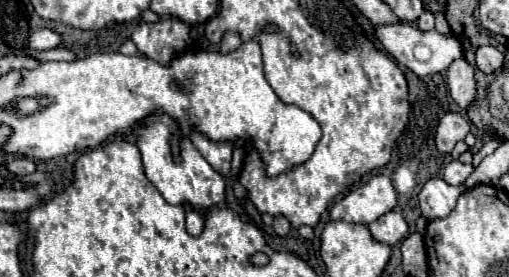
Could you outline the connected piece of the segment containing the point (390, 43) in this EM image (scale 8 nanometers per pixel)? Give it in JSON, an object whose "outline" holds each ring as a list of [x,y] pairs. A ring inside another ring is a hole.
{"outline":[[[396,23],[396,25],[378,25],[376,35],[382,41],[382,45],[388,49],[388,53],[402,65],[406,65],[410,71],[414,71],[418,77],[434,75],[444,71],[454,59],[464,57],[460,43],[454,37],[444,37],[436,29],[432,31],[420,31],[416,25],[408,23]]]}

